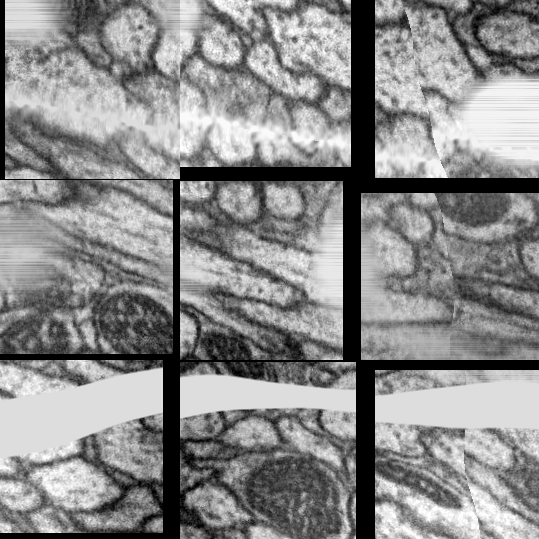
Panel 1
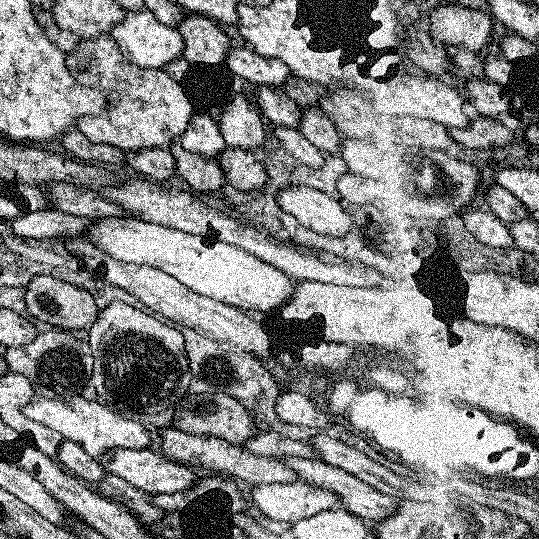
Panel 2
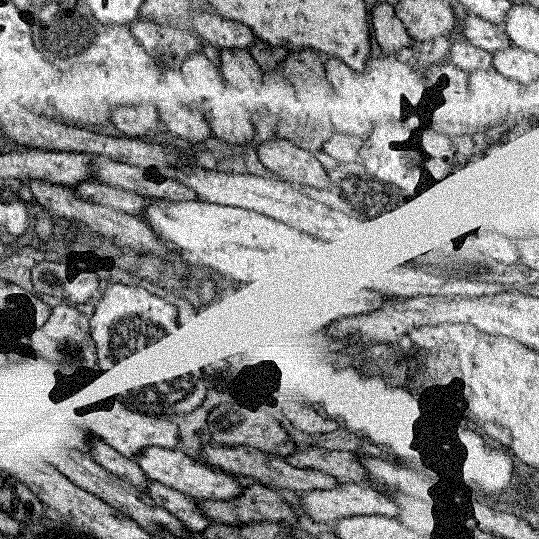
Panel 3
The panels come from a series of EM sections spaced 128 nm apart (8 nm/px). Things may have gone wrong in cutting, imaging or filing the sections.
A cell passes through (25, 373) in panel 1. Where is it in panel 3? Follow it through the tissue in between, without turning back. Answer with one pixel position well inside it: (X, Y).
(124, 429)

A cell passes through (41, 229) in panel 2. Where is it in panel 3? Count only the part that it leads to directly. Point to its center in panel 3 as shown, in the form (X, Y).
(117, 199)

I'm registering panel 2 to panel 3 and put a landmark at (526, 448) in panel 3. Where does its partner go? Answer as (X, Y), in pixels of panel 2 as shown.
(501, 417)

